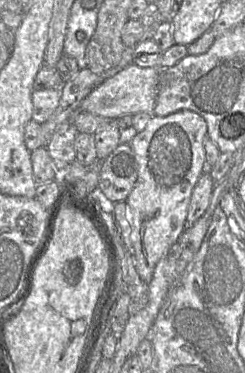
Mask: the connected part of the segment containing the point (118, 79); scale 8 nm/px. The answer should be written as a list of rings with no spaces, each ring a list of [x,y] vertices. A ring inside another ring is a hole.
[[[131,63],[94,88],[82,101],[81,110],[107,120],[142,112],[152,114],[158,91],[159,71],[158,67],[140,67]]]

